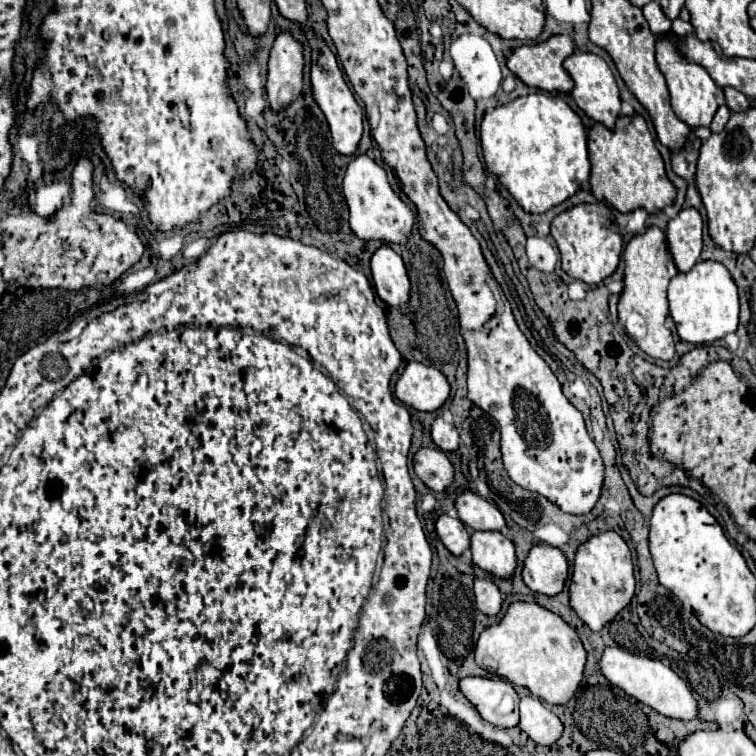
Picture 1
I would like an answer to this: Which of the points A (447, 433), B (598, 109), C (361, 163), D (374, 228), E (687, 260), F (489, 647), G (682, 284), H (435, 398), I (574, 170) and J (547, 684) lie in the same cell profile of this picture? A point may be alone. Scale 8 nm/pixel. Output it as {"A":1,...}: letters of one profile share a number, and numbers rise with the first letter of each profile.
{"A":1,"B":2,"C":3,"D":3,"E":4,"F":5,"G":6,"H":7,"I":8,"J":5}

